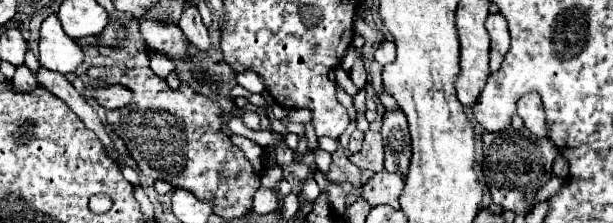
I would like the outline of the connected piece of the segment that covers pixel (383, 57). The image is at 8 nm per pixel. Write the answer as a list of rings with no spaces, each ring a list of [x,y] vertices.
[[[382,42],[382,44],[378,46],[378,50],[374,52],[374,60],[376,60],[378,64],[382,64],[382,66],[390,64],[390,62],[394,60],[394,42]]]

